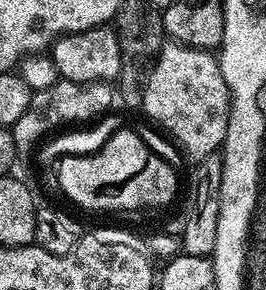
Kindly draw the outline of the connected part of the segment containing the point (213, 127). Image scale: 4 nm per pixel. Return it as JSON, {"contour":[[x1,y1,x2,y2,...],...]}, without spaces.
{"contour":[[166,42,162,52,146,80,146,89,142,99,141,111,147,112,166,132,178,139,178,144,197,162,204,162,215,155,226,141,228,118,230,117,230,91,224,82,224,74,219,57,213,51,204,48,190,48,187,44]]}

